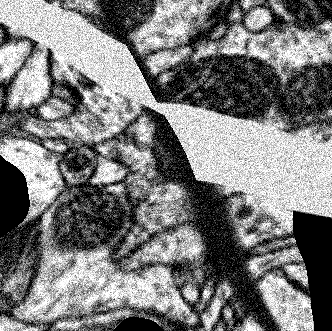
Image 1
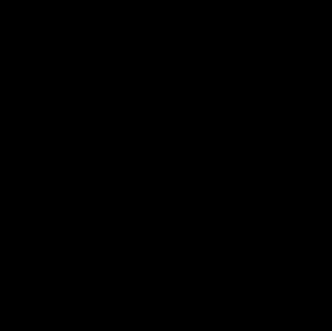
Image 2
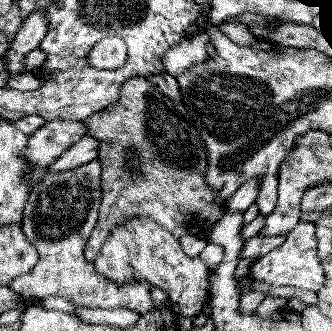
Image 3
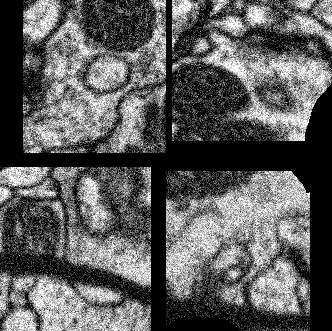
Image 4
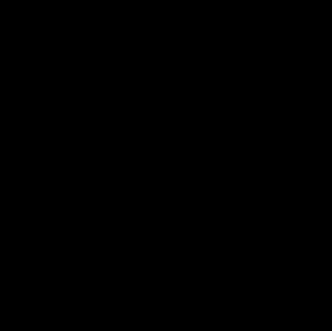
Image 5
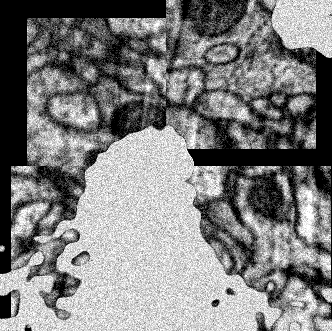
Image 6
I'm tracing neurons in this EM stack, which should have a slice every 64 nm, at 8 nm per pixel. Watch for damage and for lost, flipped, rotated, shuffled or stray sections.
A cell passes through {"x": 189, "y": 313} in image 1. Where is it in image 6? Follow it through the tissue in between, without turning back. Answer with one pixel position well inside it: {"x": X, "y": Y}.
{"x": 267, "y": 210}

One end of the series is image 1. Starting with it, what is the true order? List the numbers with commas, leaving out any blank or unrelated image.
1, 3, 4, 6

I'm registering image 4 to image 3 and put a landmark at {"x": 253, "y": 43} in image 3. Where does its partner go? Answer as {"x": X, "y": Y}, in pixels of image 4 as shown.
{"x": 249, "y": 34}

